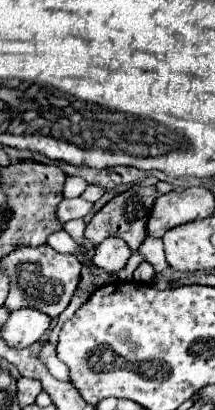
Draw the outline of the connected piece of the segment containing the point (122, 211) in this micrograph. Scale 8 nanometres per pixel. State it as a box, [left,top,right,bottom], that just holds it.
[84,184,158,252]

